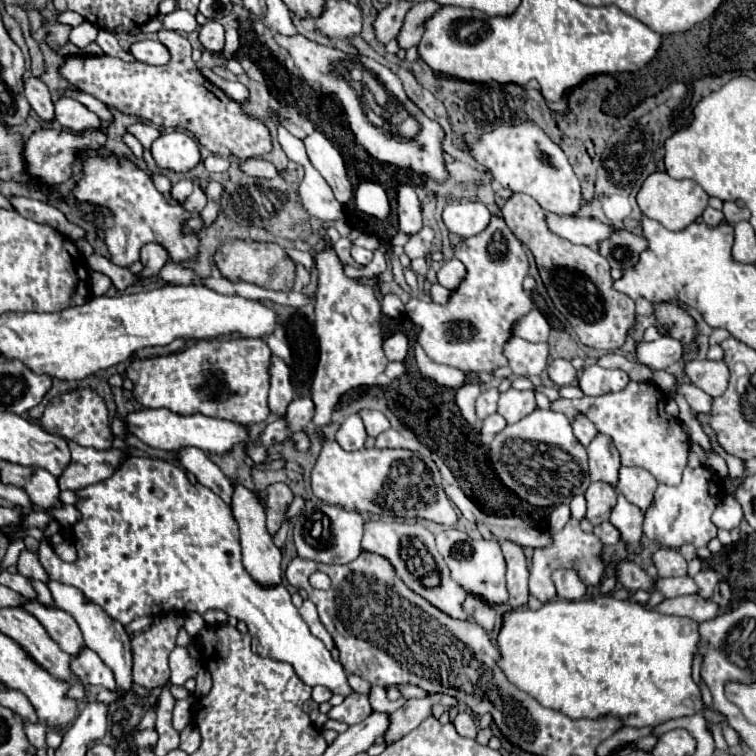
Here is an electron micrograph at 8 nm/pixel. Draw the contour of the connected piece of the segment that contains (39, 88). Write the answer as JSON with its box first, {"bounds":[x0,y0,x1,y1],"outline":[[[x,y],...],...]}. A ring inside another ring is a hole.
{"bounds":[25,77,53,119],"outline":[[[27,77],[25,79],[25,97],[31,103],[33,111],[41,119],[51,119],[53,117],[53,101],[47,85],[39,77]]]}

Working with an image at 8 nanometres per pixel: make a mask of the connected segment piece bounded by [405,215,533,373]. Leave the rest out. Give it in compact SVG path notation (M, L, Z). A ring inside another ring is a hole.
M495 215L485 231L463 239L453 247L453 253L455 259L465 265L467 273L451 293L449 301L439 305L413 297L405 303L407 315L421 327L417 341L425 349L427 357L441 365L475 373L503 367L507 365L503 347L513 335L513 325L533 309L533 301L523 289L523 279L529 271L527 255L505 221Z

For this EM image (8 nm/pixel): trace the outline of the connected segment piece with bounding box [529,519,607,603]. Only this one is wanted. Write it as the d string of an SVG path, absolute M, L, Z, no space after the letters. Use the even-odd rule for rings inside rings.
M571 519L561 531L553 533L553 543L551 547L545 549L535 549L533 553L533 567L531 567L531 577L529 577L529 593L535 595L541 603L555 599L555 585L551 581L551 573L557 567L573 567L579 571L579 577L587 583L587 585L599 585L603 571L605 571L605 563L601 559L601 549L603 543L593 535L593 533L583 533L579 527L577 519Z

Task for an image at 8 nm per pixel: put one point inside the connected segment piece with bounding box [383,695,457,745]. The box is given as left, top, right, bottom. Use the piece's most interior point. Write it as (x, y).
(406, 718)

